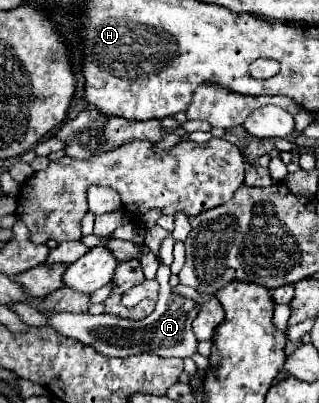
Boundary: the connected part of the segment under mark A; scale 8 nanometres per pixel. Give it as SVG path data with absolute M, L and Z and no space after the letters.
M161 265L157 271L157 281L161 285L155 311L143 321L129 321L113 315L89 315L89 313L55 313L47 315L51 327L65 337L79 339L81 343L93 347L95 351L109 357L129 357L137 353L155 353L161 357L191 357L197 351L197 339L191 331L191 323L203 303L203 297L191 287L169 285L169 267Z

